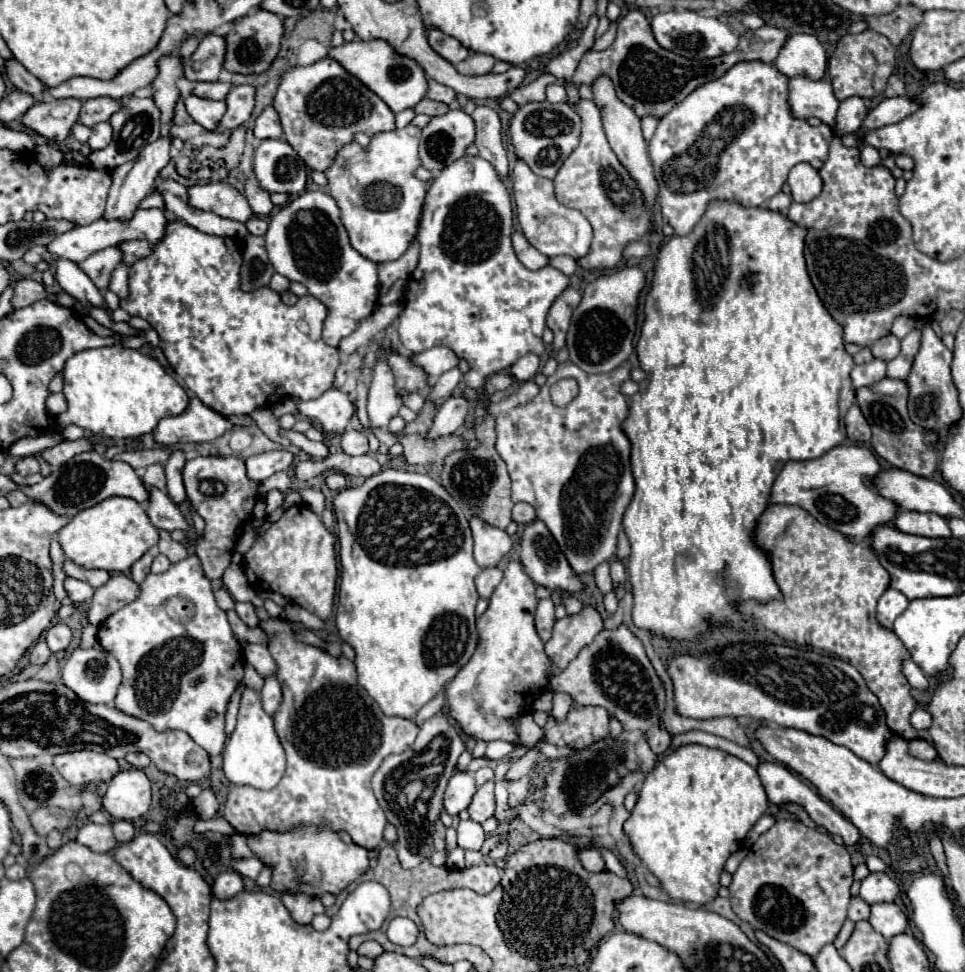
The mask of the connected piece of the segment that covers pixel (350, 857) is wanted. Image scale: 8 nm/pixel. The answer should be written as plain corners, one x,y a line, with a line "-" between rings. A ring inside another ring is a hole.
301,827
287,833
277,831
261,831
257,835
249,835
249,847
255,855
273,867
271,889
287,891
287,893
305,893
321,897
323,893
341,893
351,881
359,879
369,867
367,849
357,847
355,843
343,843
337,833
331,829
319,827

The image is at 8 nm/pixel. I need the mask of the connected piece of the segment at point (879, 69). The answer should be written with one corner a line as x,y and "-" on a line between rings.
865,29
857,35
843,35
829,57
829,79
835,91
835,97
839,101
845,101
849,97
863,97
873,99
879,97
885,91
887,79
891,77
895,67
895,49
889,43
889,39
877,31

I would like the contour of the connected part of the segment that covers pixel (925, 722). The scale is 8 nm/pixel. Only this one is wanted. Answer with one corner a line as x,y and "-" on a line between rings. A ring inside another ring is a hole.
917,709
917,711
911,715
911,725
913,725
915,729
929,729
929,725
931,725
931,715
929,715
927,711
923,711
923,709

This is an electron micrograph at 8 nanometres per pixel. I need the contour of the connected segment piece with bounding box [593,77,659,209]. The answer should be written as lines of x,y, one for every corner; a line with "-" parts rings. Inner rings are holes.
599,77
593,83
593,95
595,95
595,103
601,107
601,117
603,117
603,127
609,139
611,149
615,151
617,159
621,161
621,165
629,171
631,179
637,183
637,189
641,191
645,205
649,209
655,207
655,201
659,197
659,187
657,187
657,179
655,179
655,171
653,171
653,163
649,159
649,151
647,151
647,143
641,135
641,121
639,117
633,113
631,107
627,107
625,103
621,103
615,95
613,83
609,81
609,77

